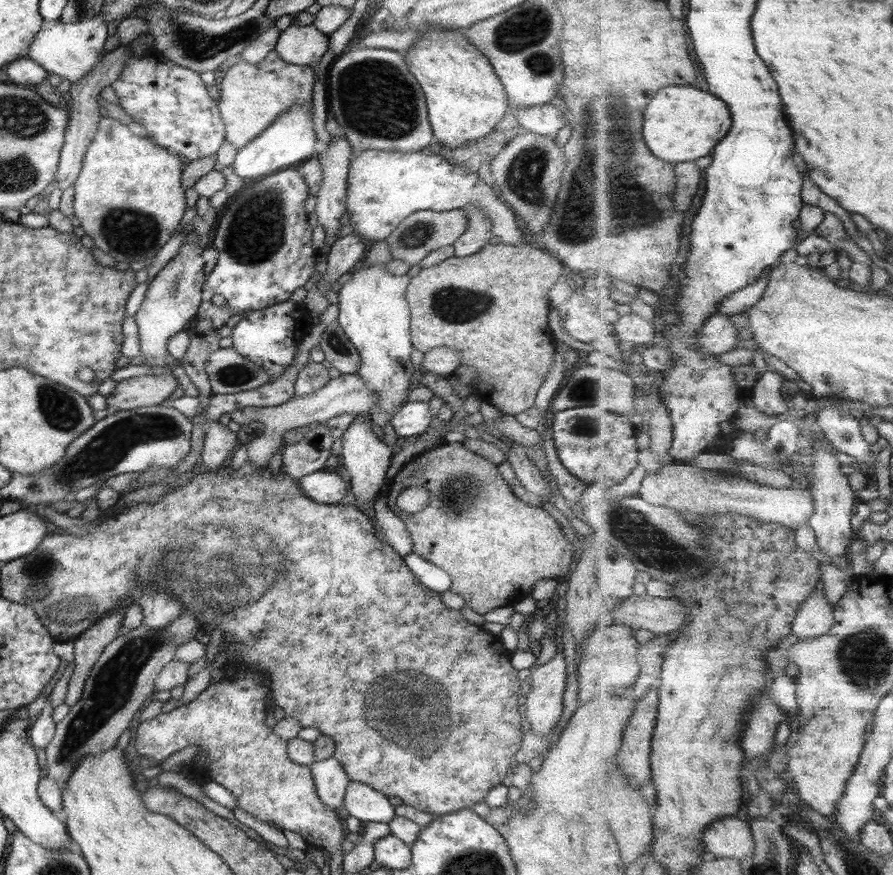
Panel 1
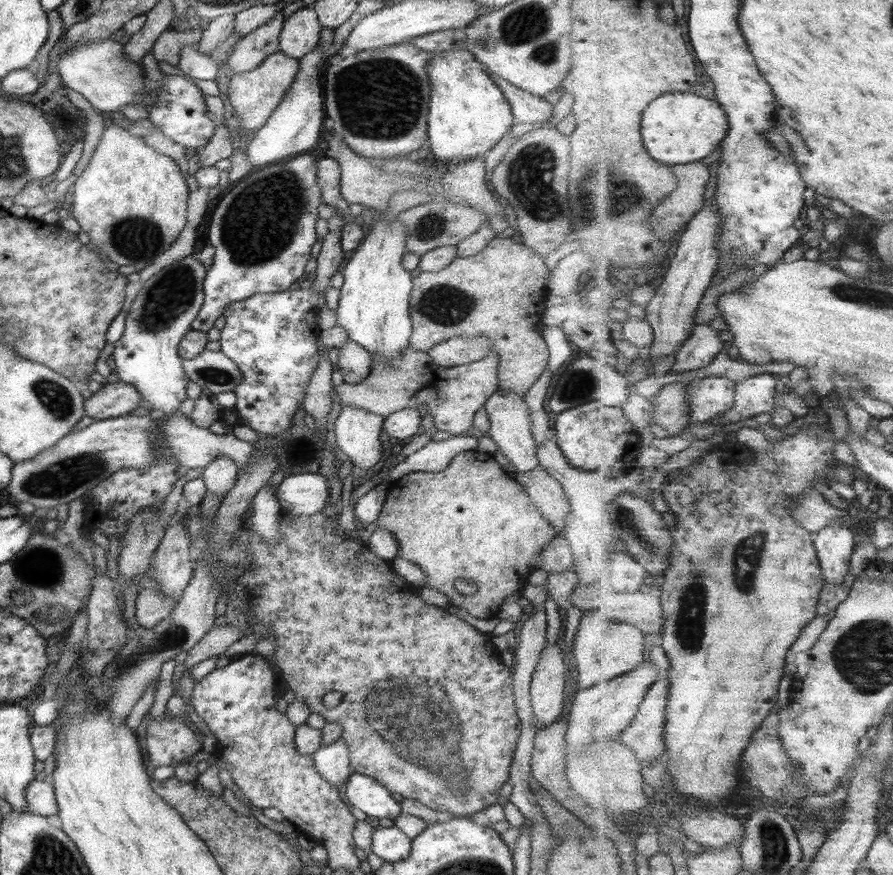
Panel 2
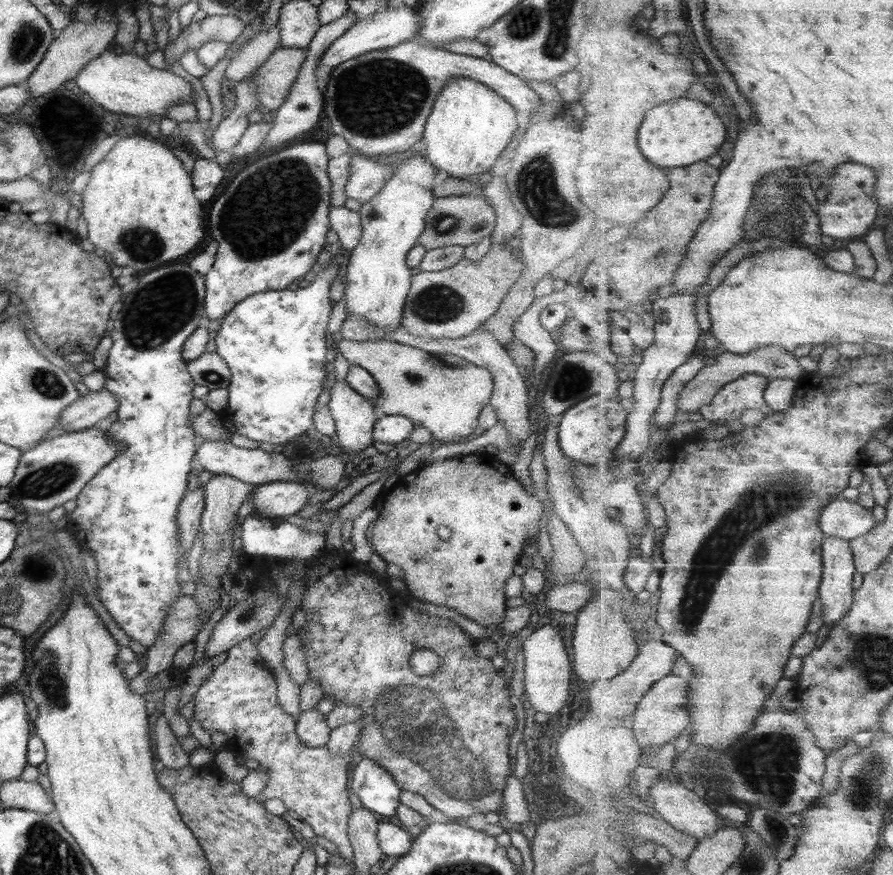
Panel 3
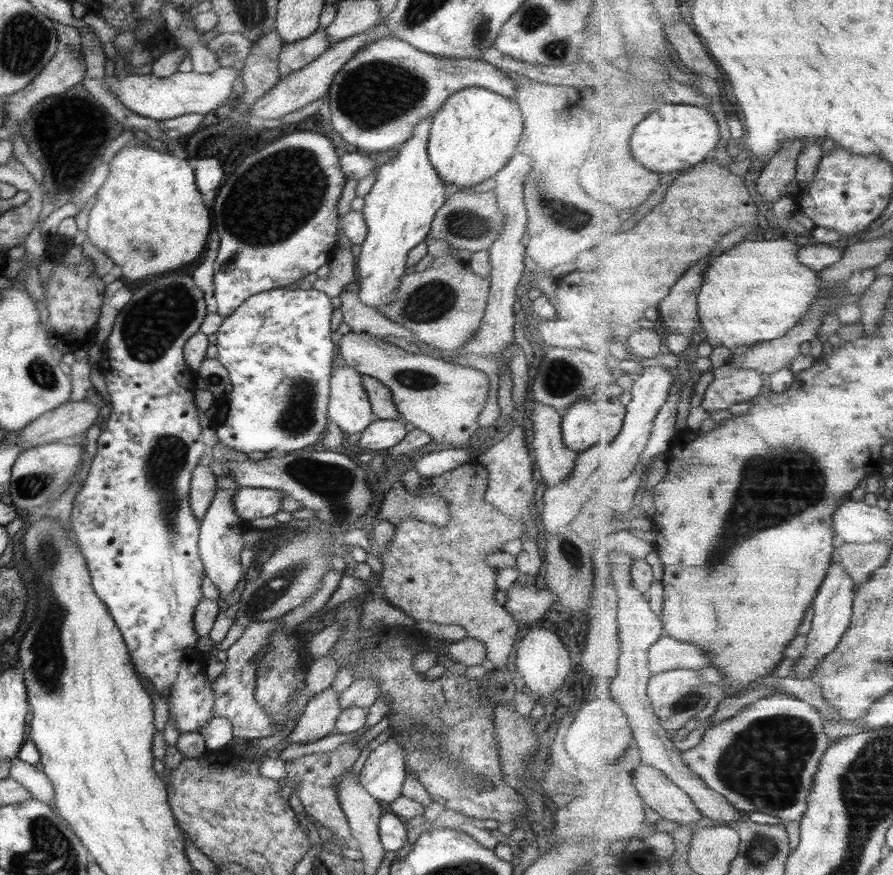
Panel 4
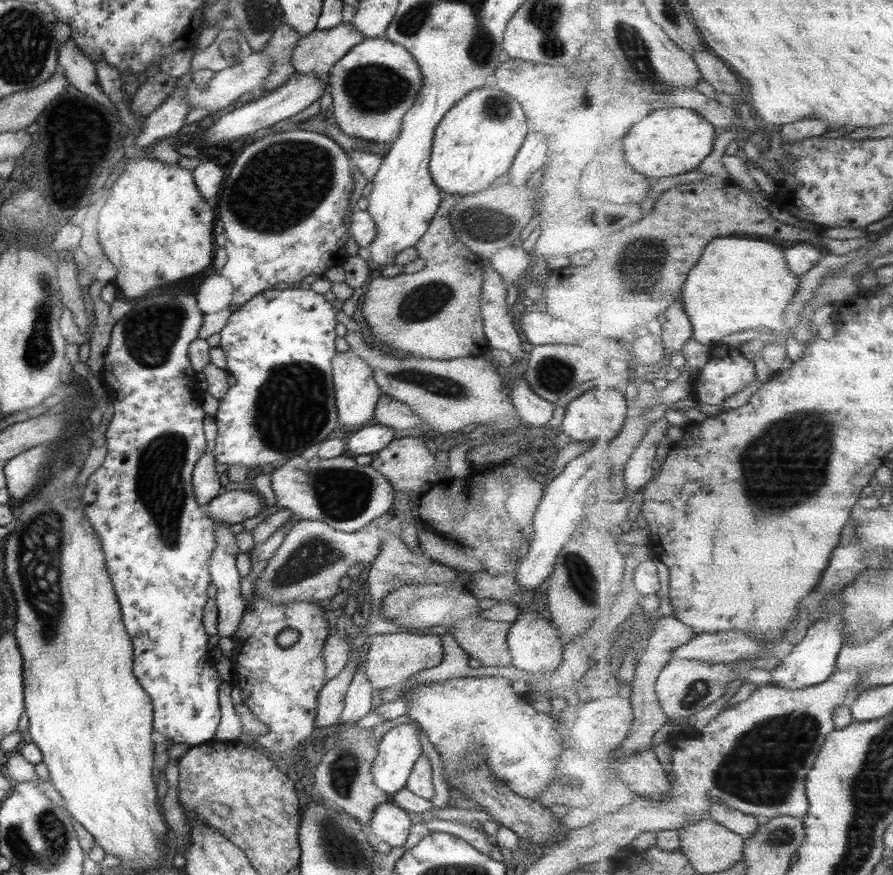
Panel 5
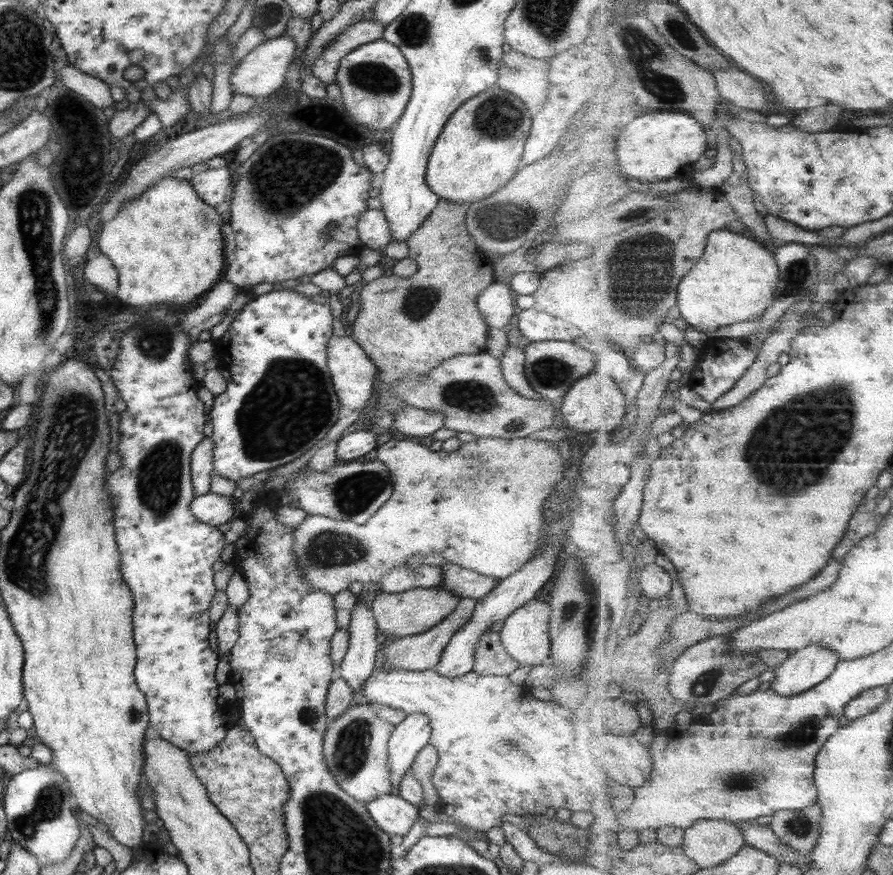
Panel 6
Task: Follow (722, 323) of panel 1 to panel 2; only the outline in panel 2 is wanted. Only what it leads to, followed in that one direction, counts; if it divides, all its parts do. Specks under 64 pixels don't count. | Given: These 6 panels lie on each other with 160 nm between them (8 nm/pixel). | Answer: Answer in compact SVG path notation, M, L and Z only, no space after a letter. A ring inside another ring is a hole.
M708 323L695 325L692 335L675 354L675 363L671 370L685 372L709 366L717 354L724 350L720 331L714 330Z

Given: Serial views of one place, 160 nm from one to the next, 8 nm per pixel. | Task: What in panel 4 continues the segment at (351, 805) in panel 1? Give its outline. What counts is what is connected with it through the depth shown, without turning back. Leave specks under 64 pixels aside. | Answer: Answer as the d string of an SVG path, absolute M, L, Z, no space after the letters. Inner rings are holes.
M380 738L371 749L358 774L359 784L377 802L390 803L401 795L407 775L404 748L393 739Z

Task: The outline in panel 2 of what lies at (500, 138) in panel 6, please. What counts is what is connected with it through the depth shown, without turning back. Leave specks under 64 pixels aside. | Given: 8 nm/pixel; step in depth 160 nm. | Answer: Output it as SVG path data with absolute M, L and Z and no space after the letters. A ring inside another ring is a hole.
M465 50L435 53L426 64L430 99L425 146L441 162L459 163L484 157L515 123L509 103L483 68Z

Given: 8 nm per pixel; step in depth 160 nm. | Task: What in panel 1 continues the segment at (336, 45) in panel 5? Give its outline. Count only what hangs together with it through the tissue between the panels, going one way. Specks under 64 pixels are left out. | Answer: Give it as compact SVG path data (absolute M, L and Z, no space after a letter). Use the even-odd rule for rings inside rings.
M275 50L269 52L267 57L257 64L247 64L241 60L229 67L220 82L221 87L218 92L221 95L219 95L219 101L216 102L224 124L225 139L232 143L236 150L239 150L247 142L259 136L260 132L263 132L281 112L286 111L291 105L311 107L311 90L314 78L313 71L309 66L287 64L277 56Z

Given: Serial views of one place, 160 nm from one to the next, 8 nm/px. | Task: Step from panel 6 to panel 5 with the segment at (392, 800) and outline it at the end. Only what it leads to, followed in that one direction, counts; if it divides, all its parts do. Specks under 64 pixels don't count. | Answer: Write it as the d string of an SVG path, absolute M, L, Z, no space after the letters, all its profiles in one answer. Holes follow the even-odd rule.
M392 803L378 804L370 816L369 830L389 846L402 846L409 834L409 816Z

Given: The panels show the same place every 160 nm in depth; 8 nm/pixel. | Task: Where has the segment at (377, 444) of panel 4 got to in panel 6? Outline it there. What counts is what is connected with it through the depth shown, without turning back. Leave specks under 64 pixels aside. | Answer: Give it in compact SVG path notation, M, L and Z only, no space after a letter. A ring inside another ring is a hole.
M350 429L349 432L343 434L343 436L336 441L335 459L339 463L355 461L356 458L375 449L381 440L381 438L378 438L369 430Z

